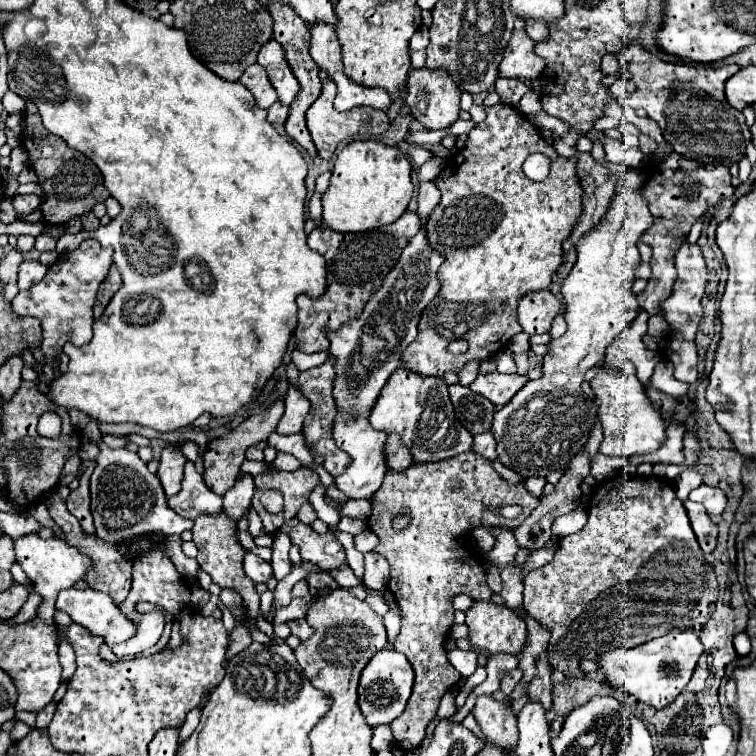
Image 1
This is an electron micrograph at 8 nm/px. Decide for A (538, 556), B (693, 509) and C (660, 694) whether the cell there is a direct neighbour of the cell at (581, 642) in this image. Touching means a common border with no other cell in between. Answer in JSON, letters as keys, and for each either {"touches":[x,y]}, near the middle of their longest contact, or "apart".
{"A":{"touches":[545,563]},"B":{"touches":[692,529]},"C":{"touches":[649,641]}}

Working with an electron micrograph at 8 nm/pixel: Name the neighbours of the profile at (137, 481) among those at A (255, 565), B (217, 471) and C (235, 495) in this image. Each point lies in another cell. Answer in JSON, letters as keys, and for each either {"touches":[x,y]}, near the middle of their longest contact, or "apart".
{"A":"apart","B":"apart","C":"apart"}

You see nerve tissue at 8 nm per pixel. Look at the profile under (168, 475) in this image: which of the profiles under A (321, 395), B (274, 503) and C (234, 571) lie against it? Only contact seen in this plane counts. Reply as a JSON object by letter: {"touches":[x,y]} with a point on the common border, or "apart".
{"A":"apart","B":"apart","C":"apart"}

